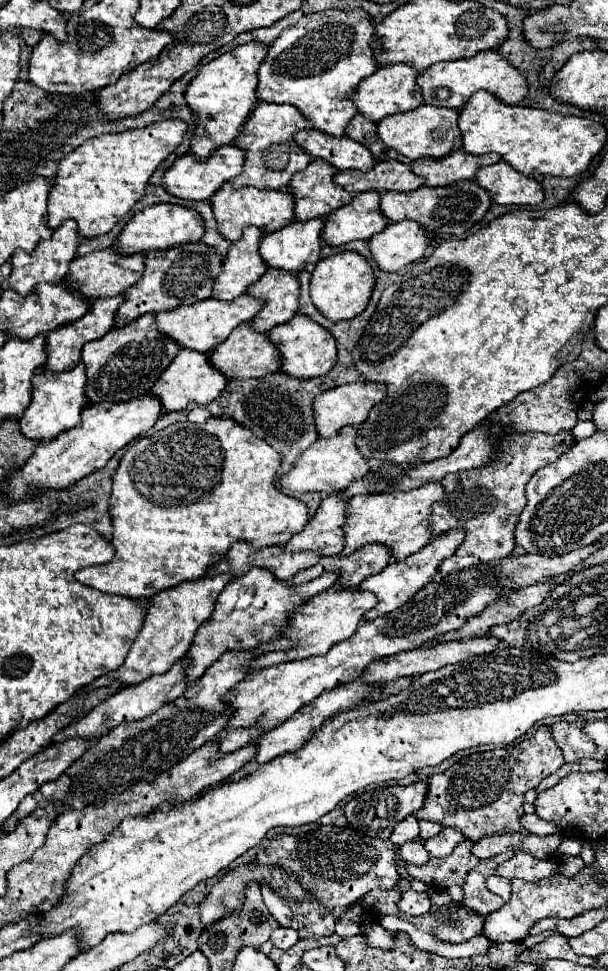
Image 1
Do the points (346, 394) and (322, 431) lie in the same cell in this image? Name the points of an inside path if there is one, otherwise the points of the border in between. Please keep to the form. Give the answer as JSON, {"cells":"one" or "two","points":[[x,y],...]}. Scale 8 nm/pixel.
{"cells":"one","points":[[333,415]]}

